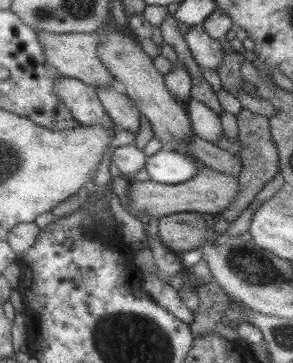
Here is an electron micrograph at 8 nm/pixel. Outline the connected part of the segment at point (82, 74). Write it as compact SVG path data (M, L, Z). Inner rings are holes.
M35 29L35 34L42 46L47 63L55 67L61 76L77 79L93 88L107 88L114 81L96 55L96 50L100 45L99 34L95 34L95 32L55 34L37 29Z

